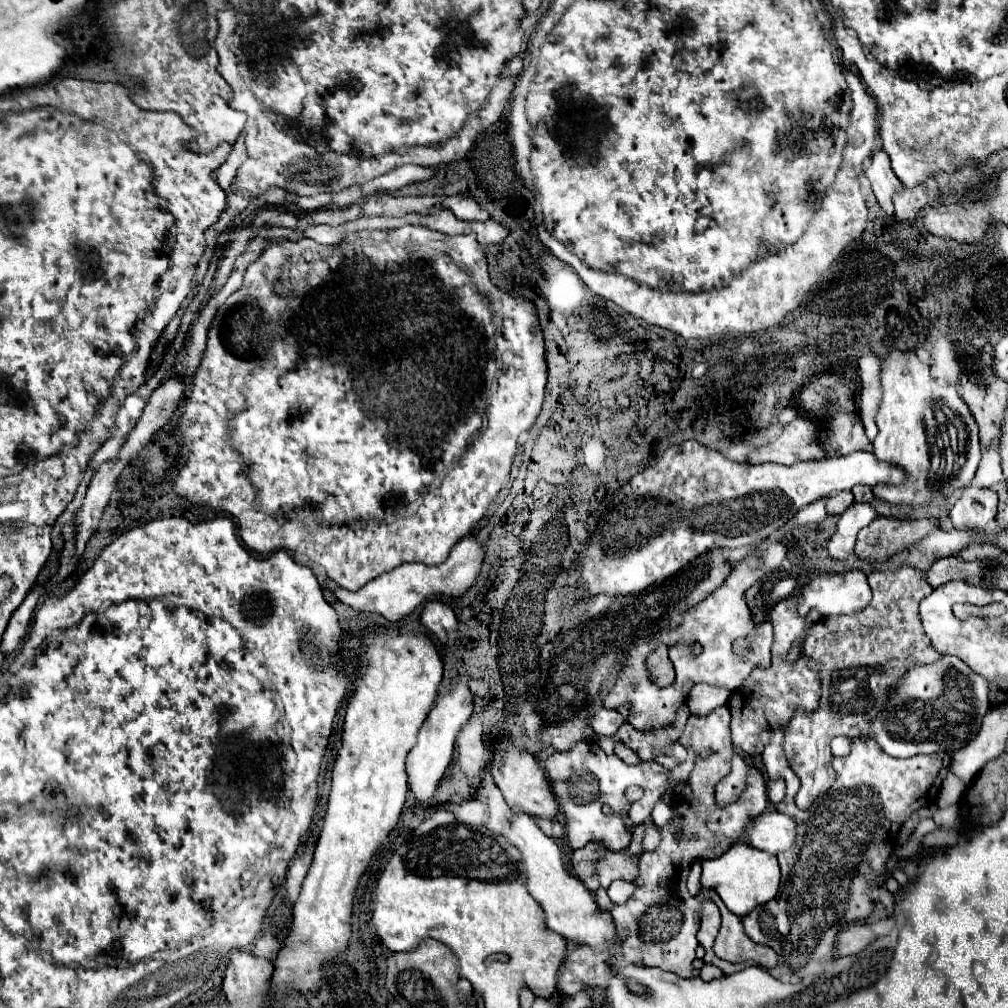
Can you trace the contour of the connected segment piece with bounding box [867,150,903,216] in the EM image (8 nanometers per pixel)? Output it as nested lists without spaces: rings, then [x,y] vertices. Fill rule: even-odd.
[[[879,150],[873,156],[871,166],[867,168],[867,178],[873,186],[873,194],[877,198],[877,204],[883,208],[883,212],[887,216],[893,216],[893,194],[901,192],[903,186],[899,182],[899,178],[895,178],[893,170],[891,170],[891,162],[887,162],[887,154],[883,154],[883,150]]]

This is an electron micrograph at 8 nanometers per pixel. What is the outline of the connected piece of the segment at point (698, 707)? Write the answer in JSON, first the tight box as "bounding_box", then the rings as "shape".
{"bounding_box":[687,684,729,714],"shape":[[[695,684],[689,690],[687,706],[689,706],[691,714],[709,714],[717,706],[727,704],[727,698],[729,698],[727,690],[719,690],[715,686],[707,686],[707,684]]]}

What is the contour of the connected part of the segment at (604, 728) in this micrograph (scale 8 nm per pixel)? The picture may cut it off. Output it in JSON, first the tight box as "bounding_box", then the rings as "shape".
{"bounding_box":[589,704,623,736],"shape":[[[595,704],[591,710],[591,716],[589,716],[589,722],[597,734],[613,736],[619,730],[619,726],[623,724],[623,716],[617,710],[607,710],[607,708]]]}

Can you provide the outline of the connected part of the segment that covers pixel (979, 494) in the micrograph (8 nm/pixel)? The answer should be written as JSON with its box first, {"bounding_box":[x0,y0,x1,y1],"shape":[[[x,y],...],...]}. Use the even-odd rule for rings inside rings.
{"bounding_box":[949,486,997,532],"shape":[[[969,486],[949,514],[955,530],[981,532],[997,514],[997,494],[987,488]]]}

